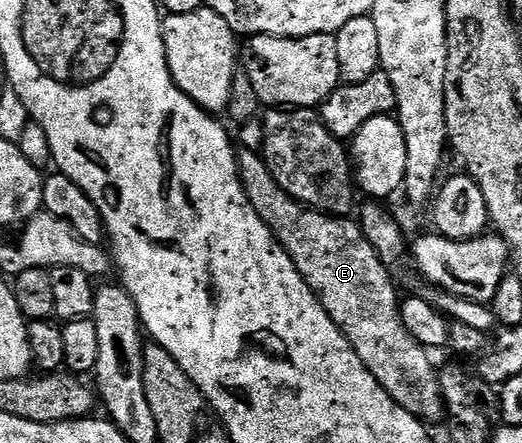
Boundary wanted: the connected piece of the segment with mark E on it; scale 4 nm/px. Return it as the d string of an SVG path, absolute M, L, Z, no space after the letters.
M244 152L238 167L240 182L247 190L247 202L271 229L272 235L295 265L295 270L302 275L303 282L315 292L319 306L333 319L333 323L339 325L343 338L353 347L357 359L365 363L373 379L377 379L377 383L381 383L384 391L418 421L430 423L430 421L441 420L443 389L439 386L435 365L427 358L430 357L428 350L424 349L421 343L417 343L413 335L409 335L399 314L401 297L400 294L395 294L395 285L391 282L392 270L383 264L358 224L351 219L333 217L330 213L320 213L317 209L308 209L306 205L300 205L275 182L273 175L267 169L267 162L258 152Z

